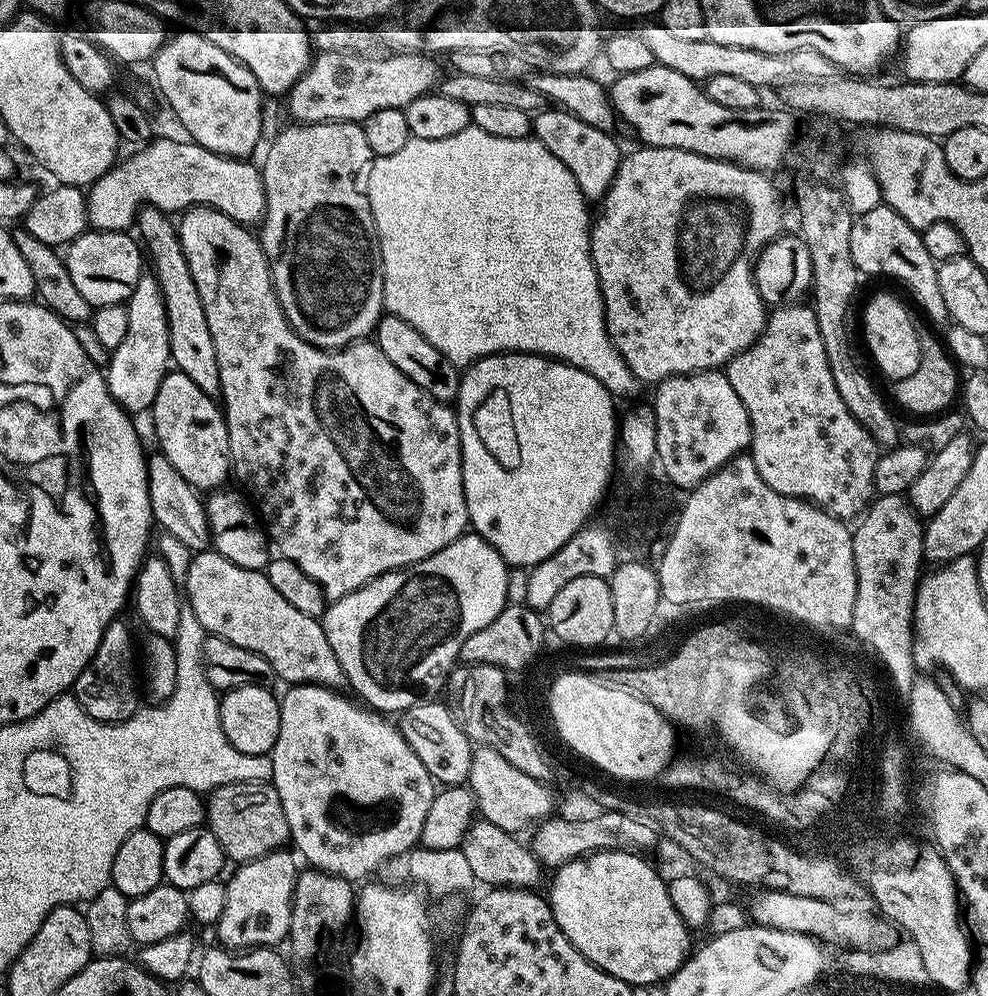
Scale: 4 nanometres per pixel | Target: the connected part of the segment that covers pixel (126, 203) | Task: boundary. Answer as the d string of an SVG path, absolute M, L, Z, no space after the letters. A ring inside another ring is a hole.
M153 138L147 144L137 147L133 156L121 159L112 165L112 169L102 178L98 178L87 189L88 198L88 222L97 232L128 232L135 225L136 213L140 211L141 202L148 202L152 196L152 188L148 185L148 167L151 164L168 164L168 200L159 201L159 208L169 214L183 213L186 208L195 208L197 204L205 204L211 208L222 210L230 218L234 218L239 224L256 226L263 221L266 208L266 194L264 193L264 177L261 169L256 168L244 158L234 156L220 156L217 152L206 150L201 144L192 143L191 139L184 140L159 140ZM124 184L132 184L132 196L136 200L120 200L120 191Z

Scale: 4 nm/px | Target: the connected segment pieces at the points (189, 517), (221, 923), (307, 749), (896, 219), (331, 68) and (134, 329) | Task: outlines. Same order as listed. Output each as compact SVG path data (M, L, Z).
M156 450L152 456L147 457L148 462L148 493L150 494L150 510L155 527L161 533L178 538L182 546L186 546L189 552L207 552L212 548L212 531L208 525L208 509L201 493L170 466L170 458Z
M277 850L248 864L241 864L226 880L226 906L222 918L218 918L214 926L220 939L217 941L223 947L229 950L271 948L287 941L292 925L292 893L296 890L298 875L297 857L289 852Z
M294 684L291 685L287 689L288 693L285 696L281 695L279 697L280 701L280 729L278 730L278 742L274 742L274 746L271 750L271 757L272 757L272 778L270 783L273 784L274 787L278 790L278 798L282 798L282 810L286 810L286 822L290 826L290 840L291 843L294 845L296 843L295 851L299 853L301 857L302 855L305 856L306 859L309 860L311 867L318 872L328 872L332 876L340 876L343 880L349 882L357 882L356 880L363 881L365 878L363 876L368 876L371 874L375 868L380 868L383 866L387 860L392 860L395 856L403 857L405 854L412 851L413 848L417 847L420 844L420 835L422 834L422 822L426 822L426 813L430 811L430 802L434 802L434 798L436 797L438 791L438 785L435 780L432 779L432 776L426 770L426 766L422 762L422 758L418 758L418 754L414 754L414 750L410 750L410 746L406 742L406 738L403 734L400 733L399 727L395 723L392 724L387 715L381 714L367 706L363 703L357 702L351 695L345 694L343 691L337 690L335 688L328 688L325 684Z
M882 202L874 210L866 210L866 214L856 216L852 222L850 246L856 267L865 277L893 276L894 279L908 284L913 298L920 303L921 310L930 319L949 319L946 303L943 302L938 288L938 264L926 252L921 233L894 209Z
M321 52L287 93L288 112L302 124L365 122L375 112L404 109L414 98L429 95L439 85L442 71L428 54L386 54L359 56Z
M145 274L141 276L138 286L134 286L134 294L126 302L128 321L126 322L126 338L117 348L111 349L111 356L106 365L106 379L108 389L118 402L118 406L129 414L136 412L147 413L151 409L154 398L158 394L158 386L162 386L162 378L169 371L172 351L170 350L170 326L166 322L166 302L162 298L160 283L155 276Z

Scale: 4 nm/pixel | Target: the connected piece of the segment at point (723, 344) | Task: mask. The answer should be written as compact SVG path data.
M640 146L637 149L629 160L628 157L621 159L614 182L603 193L604 205L600 208L600 217L591 221L590 235L592 261L602 290L612 345L618 350L618 354L622 354L626 366L634 370L641 385L655 386L671 376L688 376L692 372L723 369L739 352L744 352L764 333L764 325L768 323L770 312L760 296L754 269L761 250L785 231L784 208L780 205L779 190L772 185L771 175L755 172L752 168L741 168L739 164L731 164L728 160L706 158L677 148Z

